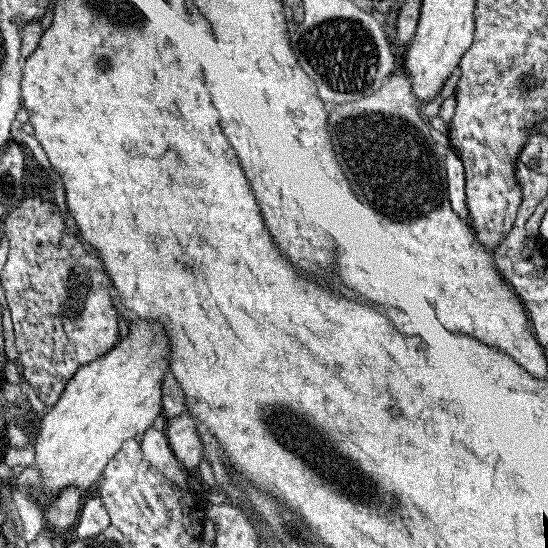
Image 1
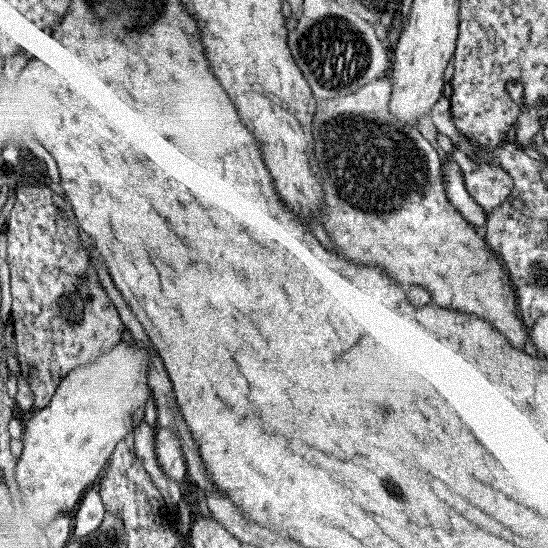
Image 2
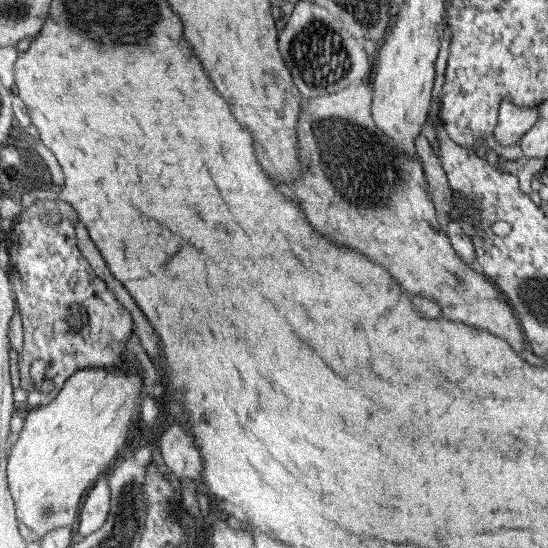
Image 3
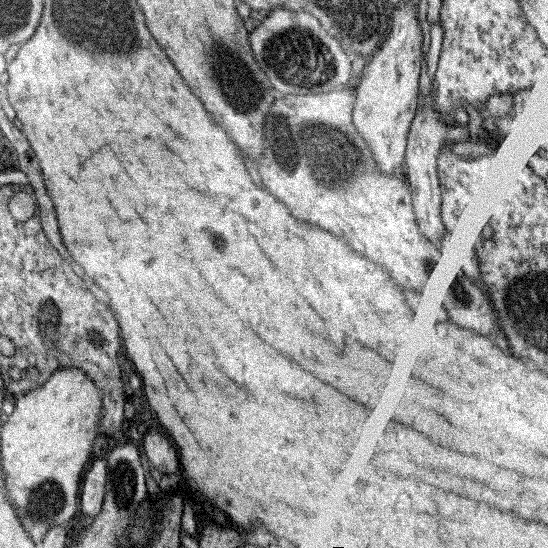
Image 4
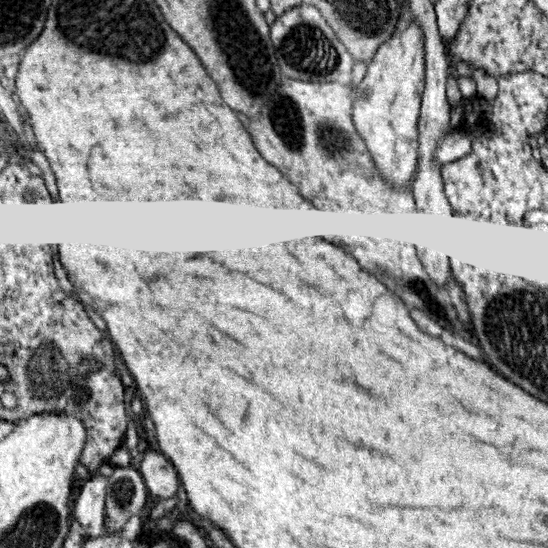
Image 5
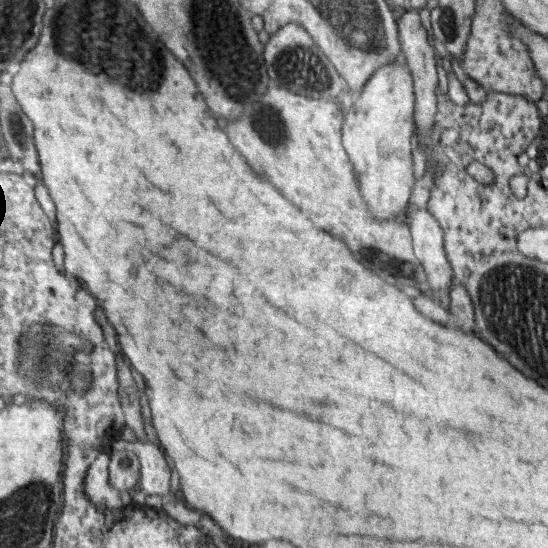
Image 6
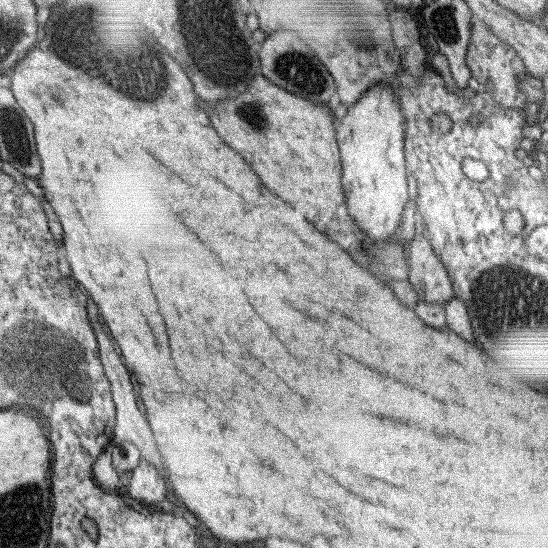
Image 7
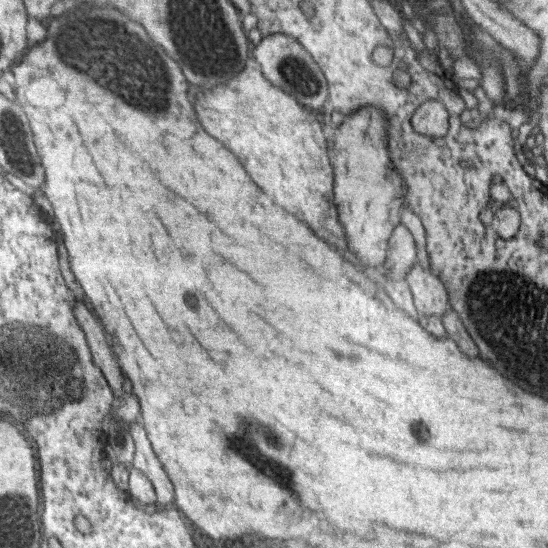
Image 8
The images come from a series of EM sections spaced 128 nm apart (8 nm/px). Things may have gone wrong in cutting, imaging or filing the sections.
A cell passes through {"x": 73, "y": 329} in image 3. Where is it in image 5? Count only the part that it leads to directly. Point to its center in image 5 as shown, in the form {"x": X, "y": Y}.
{"x": 58, "y": 365}

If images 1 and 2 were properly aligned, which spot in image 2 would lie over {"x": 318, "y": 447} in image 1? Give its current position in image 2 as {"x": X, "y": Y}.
{"x": 313, "y": 442}

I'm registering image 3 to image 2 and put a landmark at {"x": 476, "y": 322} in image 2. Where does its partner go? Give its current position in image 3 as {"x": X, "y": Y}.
{"x": 490, "y": 343}

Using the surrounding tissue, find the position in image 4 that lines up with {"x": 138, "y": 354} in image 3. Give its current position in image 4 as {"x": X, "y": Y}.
{"x": 124, "y": 354}

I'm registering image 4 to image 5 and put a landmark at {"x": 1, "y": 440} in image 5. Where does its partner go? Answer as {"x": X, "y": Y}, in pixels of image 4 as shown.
{"x": 2, "y": 413}

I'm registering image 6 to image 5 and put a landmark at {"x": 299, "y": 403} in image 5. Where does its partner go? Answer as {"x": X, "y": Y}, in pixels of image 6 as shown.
{"x": 300, "y": 392}

